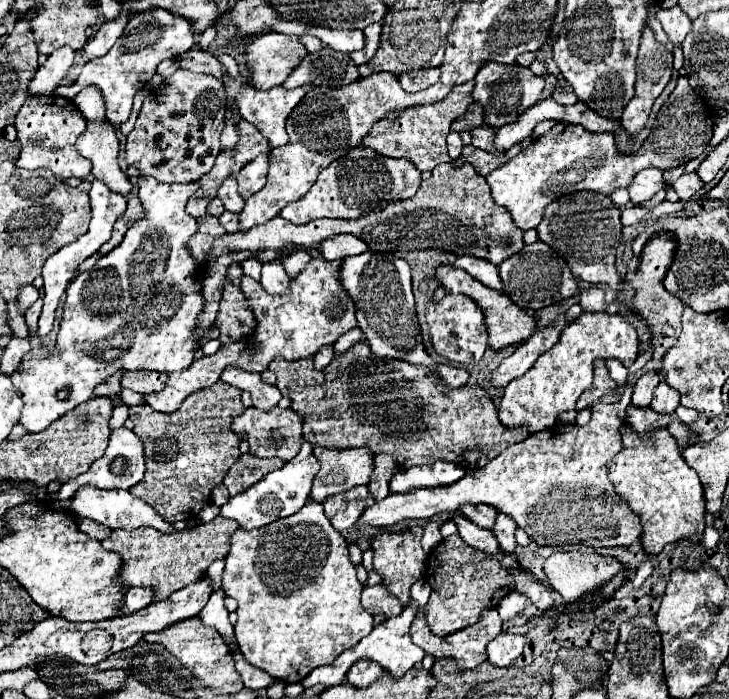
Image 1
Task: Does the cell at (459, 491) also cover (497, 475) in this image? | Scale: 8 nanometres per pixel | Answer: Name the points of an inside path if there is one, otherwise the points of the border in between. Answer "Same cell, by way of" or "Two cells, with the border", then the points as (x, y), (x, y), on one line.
Same cell, by way of (478, 486)

